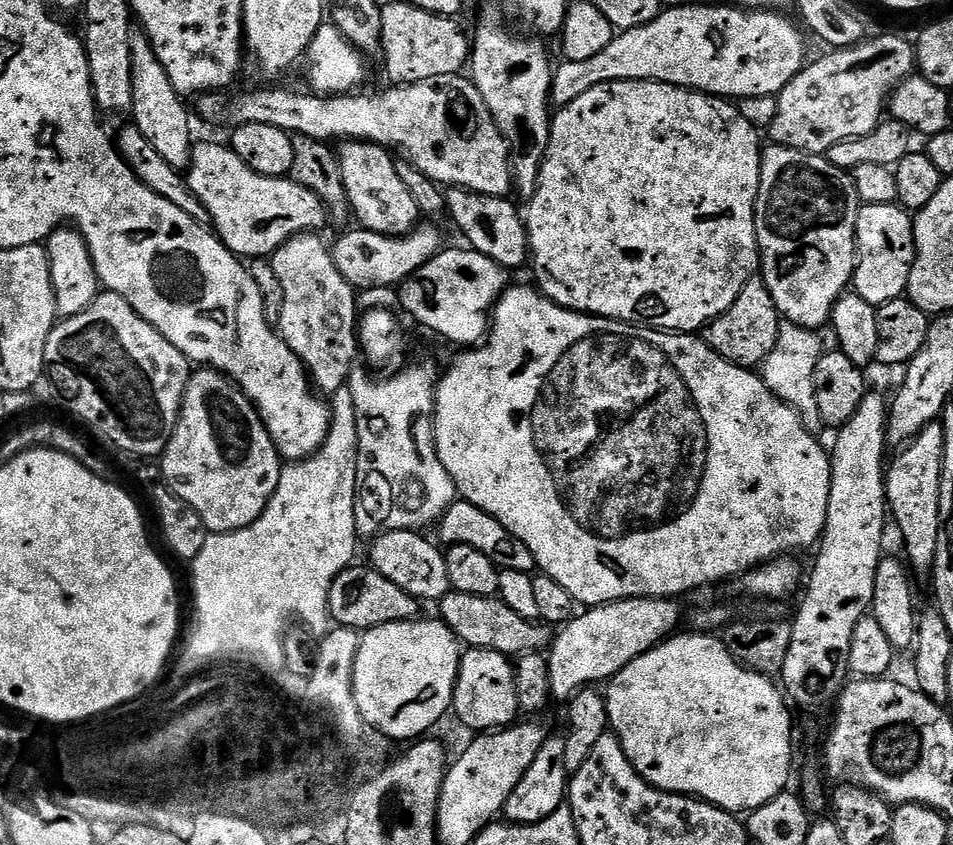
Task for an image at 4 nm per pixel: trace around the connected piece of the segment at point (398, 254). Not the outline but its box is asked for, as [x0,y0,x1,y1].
[331,223,442,290]

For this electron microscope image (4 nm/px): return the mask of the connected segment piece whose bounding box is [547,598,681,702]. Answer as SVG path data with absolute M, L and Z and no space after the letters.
M634 598L581 611L559 629L547 653L553 697L568 702L577 692L596 686L599 680L611 681L634 658L646 654L679 629L680 604L676 598Z

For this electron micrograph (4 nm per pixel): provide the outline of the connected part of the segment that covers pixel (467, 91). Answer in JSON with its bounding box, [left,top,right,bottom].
[195,74,513,197]

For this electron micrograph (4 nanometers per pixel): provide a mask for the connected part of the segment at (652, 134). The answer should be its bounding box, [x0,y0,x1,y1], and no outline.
[526,80,762,334]

